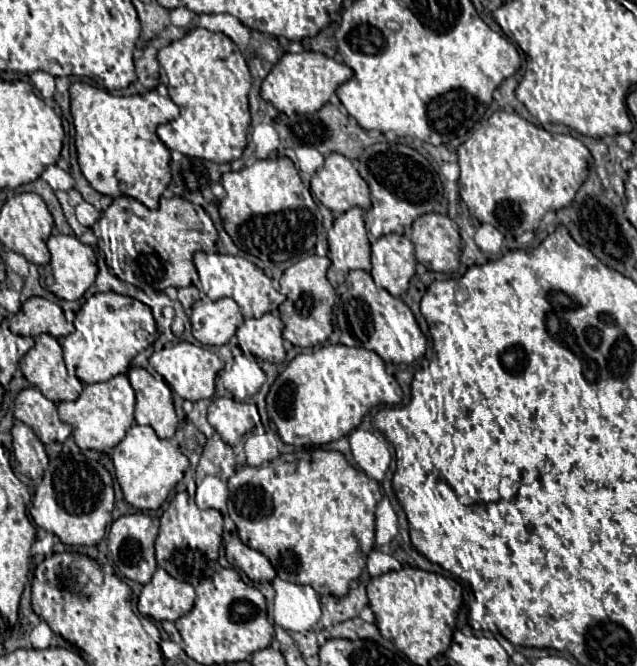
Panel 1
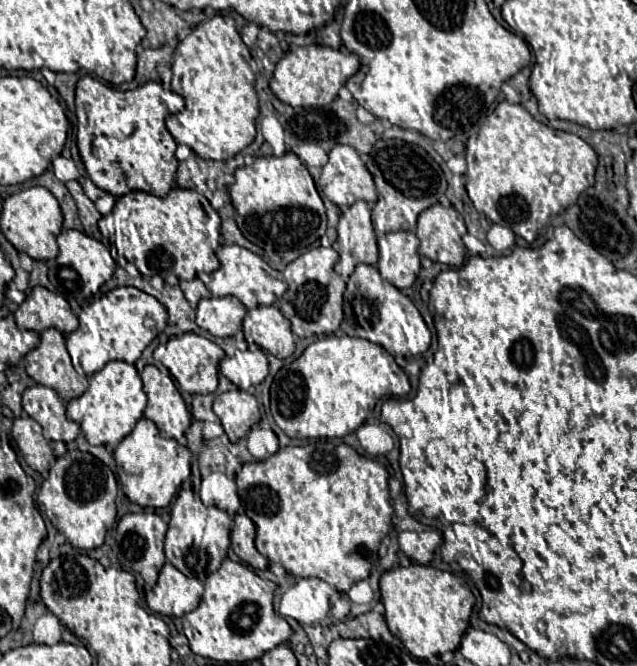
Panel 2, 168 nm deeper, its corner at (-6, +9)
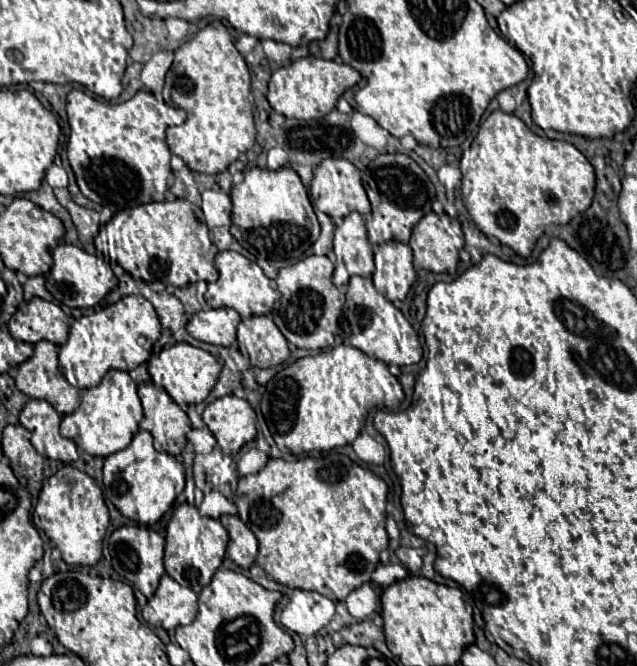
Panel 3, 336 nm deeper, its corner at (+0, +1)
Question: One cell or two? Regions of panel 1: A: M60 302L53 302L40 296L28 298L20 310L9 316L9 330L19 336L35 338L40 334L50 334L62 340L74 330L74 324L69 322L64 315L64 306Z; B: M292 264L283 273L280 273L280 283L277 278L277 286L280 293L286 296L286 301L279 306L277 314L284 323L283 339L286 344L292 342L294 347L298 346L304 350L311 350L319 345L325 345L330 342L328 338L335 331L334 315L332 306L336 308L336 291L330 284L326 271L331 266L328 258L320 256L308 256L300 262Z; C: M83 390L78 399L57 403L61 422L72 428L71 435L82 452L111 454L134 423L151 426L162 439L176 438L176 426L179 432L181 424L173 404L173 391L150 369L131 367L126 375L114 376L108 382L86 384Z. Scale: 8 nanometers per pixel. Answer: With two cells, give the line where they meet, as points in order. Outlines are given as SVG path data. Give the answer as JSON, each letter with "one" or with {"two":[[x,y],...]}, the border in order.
{"A":"one","B":"one","C":{"two":[[125,375],[134,393],[133,417],[135,422]]}}

